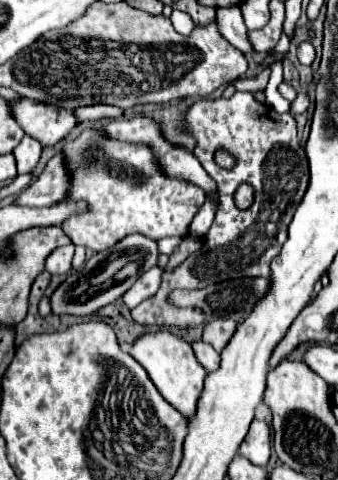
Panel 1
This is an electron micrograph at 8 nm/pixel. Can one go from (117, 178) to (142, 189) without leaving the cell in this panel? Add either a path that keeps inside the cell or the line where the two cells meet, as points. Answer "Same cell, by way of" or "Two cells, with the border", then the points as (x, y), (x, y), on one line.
Same cell, by way of (130, 195)

